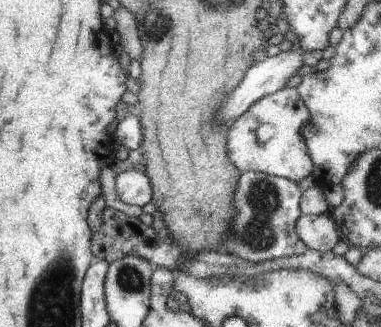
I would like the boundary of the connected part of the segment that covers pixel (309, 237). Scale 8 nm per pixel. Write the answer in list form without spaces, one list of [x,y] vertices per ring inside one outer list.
[[[299,215],[294,227],[297,236],[308,249],[323,253],[330,251],[341,239],[333,219],[326,215]]]

